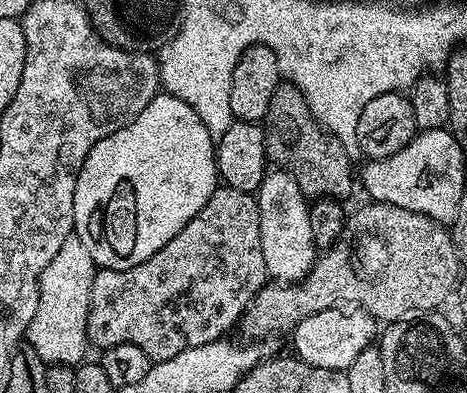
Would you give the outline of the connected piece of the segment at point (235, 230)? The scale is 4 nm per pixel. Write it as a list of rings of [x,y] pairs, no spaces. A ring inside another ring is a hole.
[[[222,185],[208,203],[156,255],[127,269],[99,268],[92,279],[92,299],[88,311],[86,340],[98,351],[114,345],[132,343],[148,355],[151,362],[172,359],[188,347],[200,347],[225,338],[230,328],[241,322],[262,286],[267,284],[264,251],[260,247],[260,211],[253,193]]]

